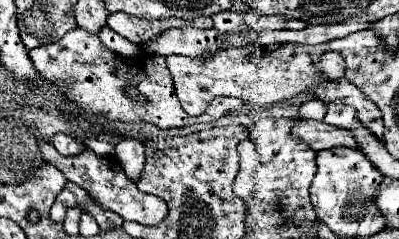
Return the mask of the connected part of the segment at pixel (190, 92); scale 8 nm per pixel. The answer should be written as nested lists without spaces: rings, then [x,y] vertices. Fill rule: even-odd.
[[[247,45],[215,53],[207,59],[173,55],[167,57],[167,67],[171,71],[173,87],[181,101],[181,107],[189,115],[201,115],[205,111],[205,105],[209,105],[209,101],[217,95],[233,95],[261,107],[269,107],[275,103],[285,103],[301,93],[311,93],[323,103],[353,105],[361,123],[383,141],[383,113],[379,111],[379,107],[345,77],[341,81],[327,81],[325,77],[321,77],[321,73],[313,65],[311,55],[301,45]]]

